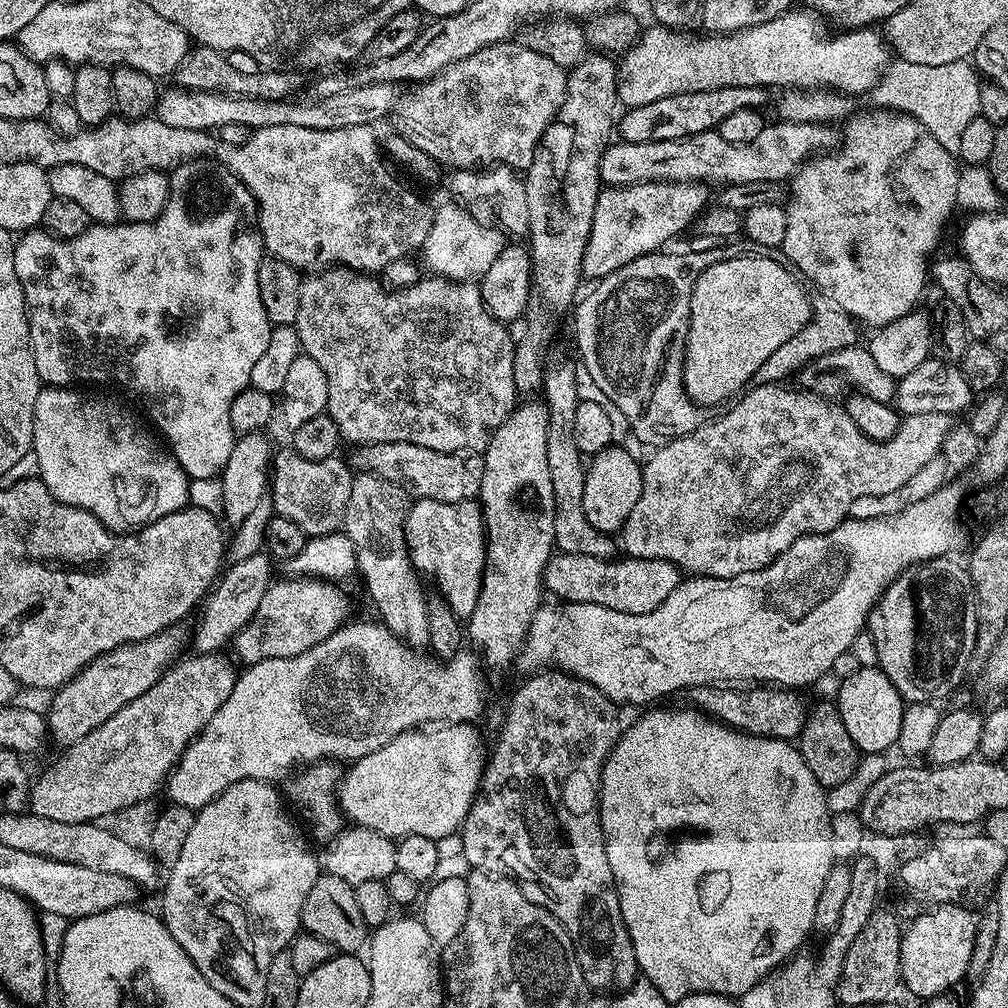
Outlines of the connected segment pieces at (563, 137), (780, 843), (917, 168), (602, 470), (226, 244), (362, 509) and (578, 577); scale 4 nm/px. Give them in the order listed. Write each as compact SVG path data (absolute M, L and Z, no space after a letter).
M589 54L585 56L581 64L576 65L567 73L568 88L564 92L564 101L558 110L555 120L544 132L544 139L539 148L536 150L536 157L534 162L526 169L526 175L523 177L524 189L526 190L526 206L528 207L528 231L526 233L527 243L530 245L530 257L532 260L532 293L528 295L528 305L522 317L522 325L524 324L525 336L521 340L515 341L516 349L514 350L514 386L517 393L524 398L532 398L536 391L543 389L546 384L546 363L544 364L544 355L548 352L548 347L552 344L552 339L556 336L556 330L560 326L560 317L569 315L570 309L573 307L574 301L577 299L576 291L582 285L582 258L586 250L586 242L590 238L590 226L594 222L594 206L598 202L602 185L600 182L600 159L604 153L604 149L610 143L610 137L614 132L614 117L617 115L618 101L616 98L616 74L618 71L618 64L611 55L608 54Z
M656 706L651 710L645 711L648 712L645 716L638 717L629 728L627 725L621 731L620 740L612 748L612 753L606 758L604 769L600 775L600 825L602 826L604 845L606 846L606 862L610 862L610 874L614 874L618 902L622 910L622 922L626 926L626 930L630 934L630 942L634 946L639 975L653 984L658 990L658 994L662 994L662 998L675 1002L695 992L709 992L719 996L739 998L746 995L760 980L771 976L777 968L793 959L801 951L800 943L807 938L808 932L811 933L813 931L815 910L817 909L818 898L821 897L822 886L825 885L827 875L830 874L833 865L838 860L831 845L832 813L828 811L828 793L818 782L818 778L814 778L810 766L806 766L800 749L795 743L787 740L775 740L769 736L751 736L748 732L740 732L736 728L729 728L727 724L721 724L719 720L713 720L711 716L705 716L703 712L692 706L683 706L684 708L660 707L664 706Z
M891 110L875 111L860 112L857 116L850 117L848 125L842 128L842 147L831 154L813 158L807 164L801 164L795 176L791 177L792 197L788 196L786 200L786 232L782 252L788 255L787 263L805 281L813 280L837 304L833 305L845 317L853 316L854 319L869 324L872 330L879 330L885 328L890 322L902 318L919 305L916 303L919 302L920 295L924 292L924 283L929 283L930 280L930 261L934 256L932 251L940 244L940 235L943 234L944 227L947 226L948 219L952 216L952 208L954 210L957 207L956 195L961 169L958 167L957 157L944 149L942 142L938 142L938 138L931 136L912 116L906 115L905 112Z
M624 446L610 447L591 457L584 473L582 490L582 510L586 514L586 522L599 532L619 533L626 518L630 518L630 510L634 510L638 502L638 494L642 494L643 477L641 461L636 461Z
M189 162L180 165L179 168L171 169L168 176L168 201L164 207L164 212L157 220L153 220L151 224L146 222L117 222L114 224L97 224L93 223L82 234L78 234L72 240L60 240L57 236L51 236L49 232L43 230L29 230L15 241L16 249L14 250L14 270L18 274L18 282L24 291L24 310L28 313L28 329L30 330L30 346L34 354L34 366L38 366L38 374L41 381L45 385L55 386L58 388L66 388L69 386L79 385L79 380L89 380L90 383L96 384L99 380L113 380L116 384L121 384L128 392L133 392L138 399L144 403L144 408L148 411L150 419L156 423L155 431L166 441L167 447L170 449L172 457L180 463L184 473L188 475L189 480L197 480L198 478L217 478L221 475L226 462L229 461L231 451L238 439L236 431L230 426L230 406L234 402L234 398L238 398L238 394L242 394L245 388L250 385L250 370L254 370L254 362L258 362L258 358L262 358L263 352L266 351L266 342L270 342L270 334L274 325L266 318L266 306L262 306L262 294L258 294L258 266L264 259L266 253L264 251L264 239L260 237L258 227L258 217L256 215L256 200L250 194L250 190L239 178L231 174L223 174L224 176L212 176L212 172L207 168L204 162Z
M361 471L352 481L350 502L346 502L346 514L342 531L350 538L356 551L356 568L359 579L364 579L368 587L368 596L376 607L379 623L389 628L403 643L413 650L424 650L428 645L427 614L429 597L424 597L420 589L422 578L412 565L408 556L408 547L404 541L404 519L408 517L410 497L405 488L400 488L386 478L376 476L373 472Z
M560 552L553 555L549 560L546 570L544 571L544 587L550 593L553 592L555 599L560 602L567 602L569 604L593 604L594 606L606 606L610 610L622 610L622 614L650 614L654 610L658 610L658 606L662 606L662 602L666 602L666 598L670 598L670 594L674 594L674 590L682 582L682 573L679 568L675 568L670 562L665 560L647 560L646 558L638 558L637 556L628 556L621 558L613 558L611 560L602 560L600 558L586 558L586 554L566 554Z

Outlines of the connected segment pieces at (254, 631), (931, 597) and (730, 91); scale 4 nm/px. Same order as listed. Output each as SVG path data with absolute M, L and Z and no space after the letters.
M315 578L287 579L269 583L262 602L258 602L258 610L254 610L254 618L232 637L230 648L236 651L235 659L241 665L270 658L294 658L310 650L310 646L326 642L330 634L349 623L348 596L339 583Z
M937 558L934 560L928 560L925 562L925 564L913 564L911 568L905 570L901 576L894 581L893 584L890 585L889 588L886 589L886 591L883 592L882 595L880 595L880 601L878 601L873 607L872 607L872 613L868 615L867 621L866 621L866 631L874 638L874 646L878 646L878 667L881 672L884 672L886 674L886 678L890 678L890 682L894 682L894 686L898 691L900 691L900 695L904 697L905 701L908 702L924 702L927 701L929 698L934 698L930 696L948 696L951 694L952 691L955 690L956 687L959 686L960 683L964 680L964 675L968 672L968 663L973 663L974 660L974 653L976 651L976 594L972 590L972 579L968 576L968 569L965 567L963 563L955 564L955 559L952 558Z
M719 88L705 92L683 92L670 98L658 98L658 102L646 102L646 106L629 108L619 117L618 136L623 143L666 142L685 140L699 132L716 130L724 118L743 108L763 109L769 93L758 88Z

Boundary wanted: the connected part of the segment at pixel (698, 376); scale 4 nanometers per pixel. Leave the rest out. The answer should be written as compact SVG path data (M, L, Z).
M732 256L729 260L720 258L696 279L688 315L688 334L684 337L682 353L684 389L693 405L720 404L743 393L752 384L752 376L760 369L762 362L766 362L766 358L770 358L778 346L790 342L790 338L794 338L794 334L798 334L802 326L812 319L814 305L804 293L805 285L781 264L768 256Z

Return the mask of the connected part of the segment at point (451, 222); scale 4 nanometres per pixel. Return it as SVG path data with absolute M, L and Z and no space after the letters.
M459 203L444 204L437 207L432 216L430 234L422 249L424 255L423 267L429 268L436 278L455 280L457 282L472 282L483 278L486 270L490 270L494 258L506 246L506 236L499 227L487 228L473 213Z

